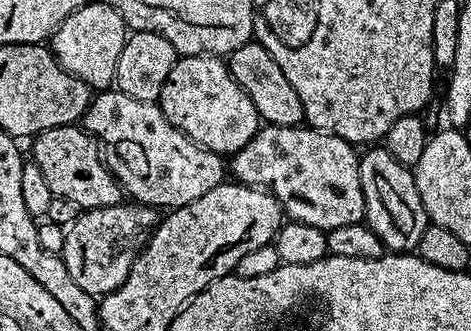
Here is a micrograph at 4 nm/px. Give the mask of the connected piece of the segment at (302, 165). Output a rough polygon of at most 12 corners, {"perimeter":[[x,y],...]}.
{"perimeter":[[265,124],[227,168],[289,220],[360,224],[358,149]]}

